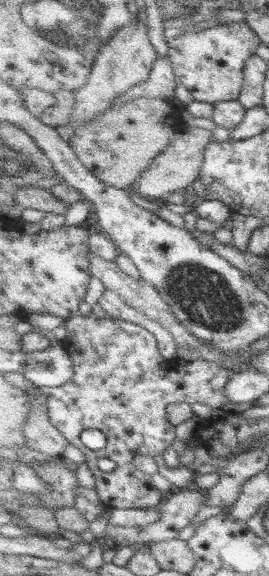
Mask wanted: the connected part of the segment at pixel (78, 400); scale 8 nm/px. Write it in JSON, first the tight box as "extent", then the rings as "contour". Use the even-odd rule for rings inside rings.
{"extent":[40,313,232,509],"contour":[[[89,313],[86,316],[77,315],[64,323],[68,330],[68,337],[61,342],[64,350],[68,352],[70,360],[75,366],[75,377],[60,387],[40,387],[48,397],[48,416],[55,428],[63,432],[63,435],[86,455],[89,470],[93,473],[96,489],[102,502],[108,509],[150,509],[160,507],[166,497],[154,484],[152,476],[143,470],[136,468],[135,454],[162,455],[166,448],[174,444],[176,432],[167,416],[168,406],[175,402],[202,403],[212,409],[230,409],[230,400],[225,393],[226,385],[232,372],[215,362],[199,360],[190,364],[175,359],[166,359],[160,351],[160,342],[156,335],[148,331],[145,326],[126,322],[126,320],[114,317],[96,318]],[[84,430],[100,430],[108,437],[108,446],[101,451],[87,451],[86,446],[80,440],[80,434]],[[100,458],[109,458],[114,461],[116,467],[111,471],[98,468]]]}

